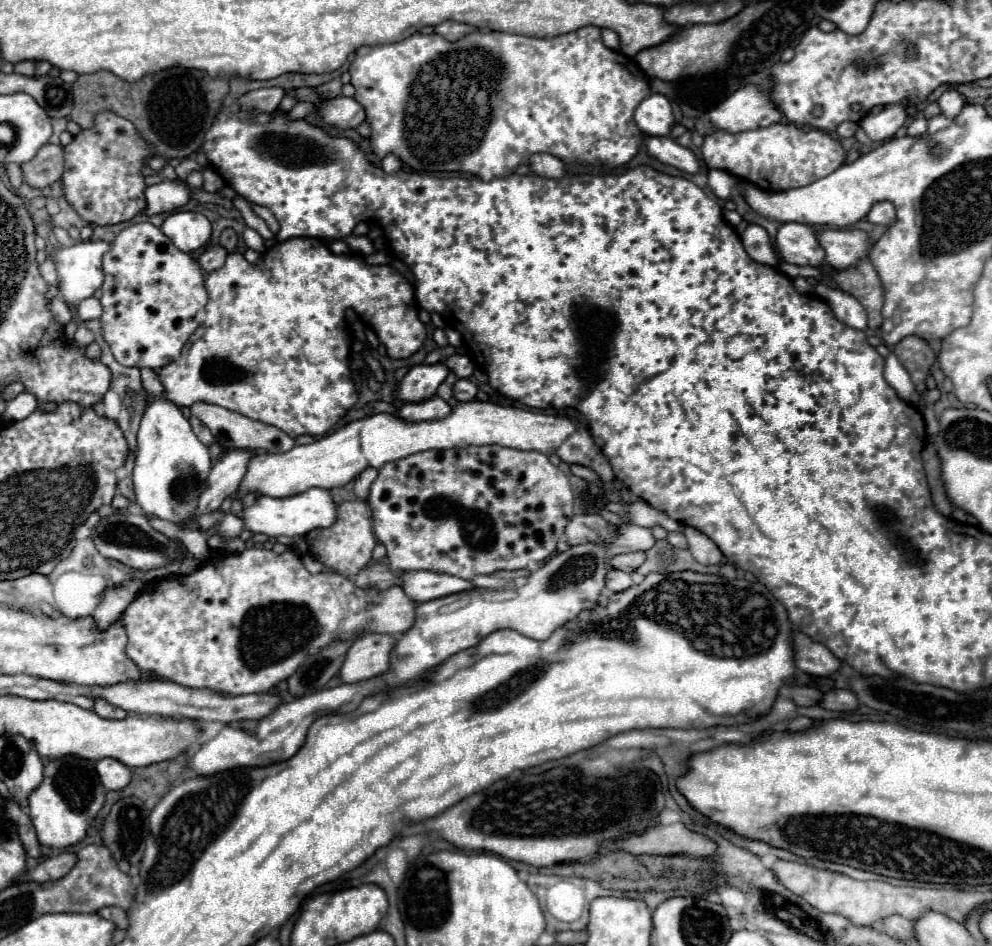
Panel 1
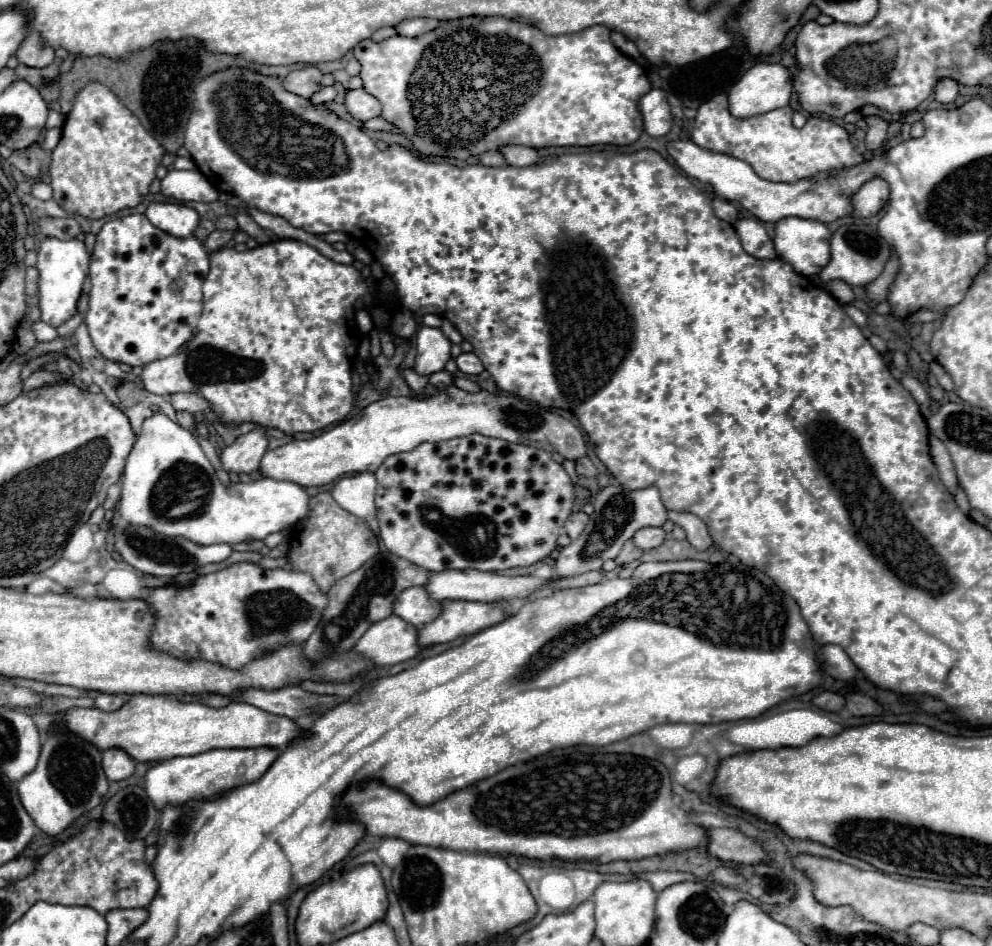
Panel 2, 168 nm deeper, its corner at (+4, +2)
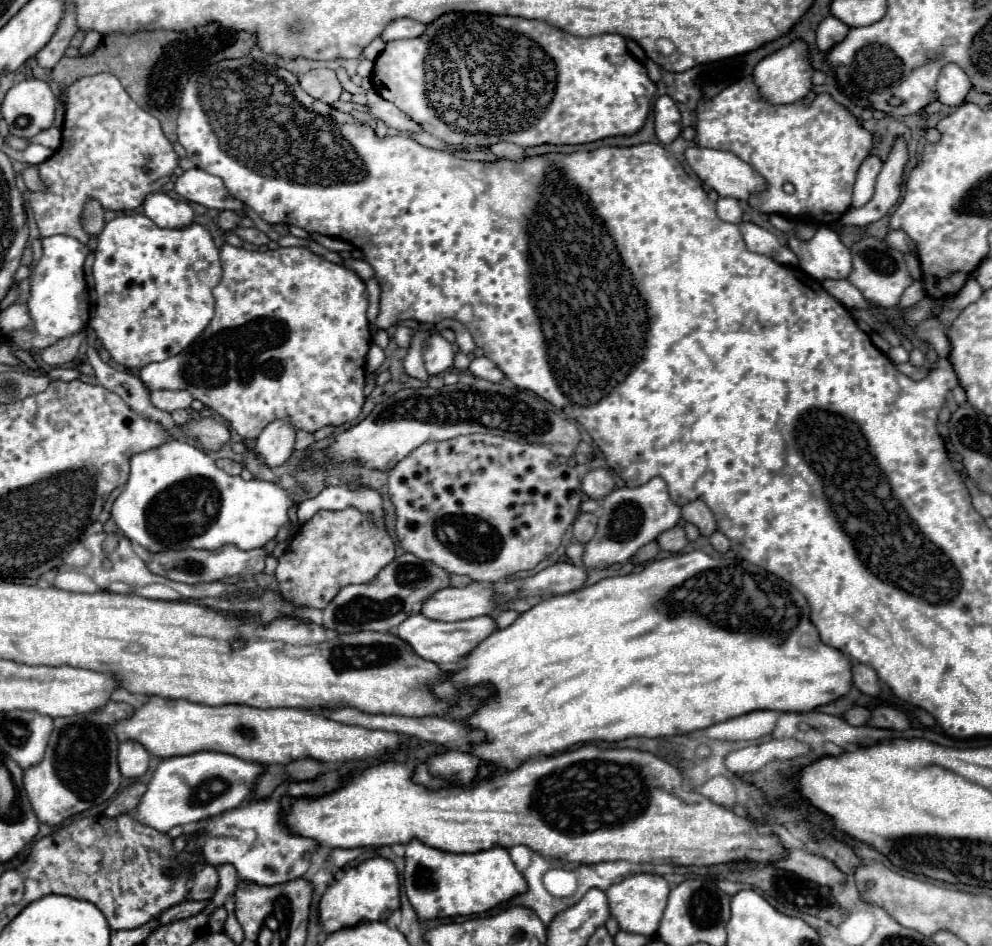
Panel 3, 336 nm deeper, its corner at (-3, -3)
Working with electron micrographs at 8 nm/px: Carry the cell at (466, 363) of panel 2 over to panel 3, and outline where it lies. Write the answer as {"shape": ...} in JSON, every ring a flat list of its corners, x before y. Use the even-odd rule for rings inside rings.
{"shape":[[476,357,468,371,474,375,474,377,482,377,482,379,488,379,488,381,502,381,504,375,502,371,496,367,496,363,492,363,488,357]]}

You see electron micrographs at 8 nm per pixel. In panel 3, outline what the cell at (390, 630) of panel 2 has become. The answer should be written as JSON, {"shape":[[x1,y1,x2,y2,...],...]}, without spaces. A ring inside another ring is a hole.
{"shape":[[422,613,410,615,410,619,406,619,406,623,400,623,400,627,394,629,394,633,400,635,400,639,408,641,422,659,434,661,438,665,460,663,466,655,470,655,470,651,474,651,474,647,480,641,484,641,494,631,496,631,496,621,490,615,474,617,468,621,456,621,456,623,438,623,434,619,426,619,426,615,422,615]]}

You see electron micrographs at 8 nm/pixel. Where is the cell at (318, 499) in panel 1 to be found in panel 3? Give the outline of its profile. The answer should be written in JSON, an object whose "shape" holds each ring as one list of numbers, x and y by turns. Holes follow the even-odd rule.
{"shape":[[180,439,134,455,130,465,130,479,110,515,130,541,152,553,168,549,216,551,224,545,236,545,242,551,264,547,276,537,280,525,288,523,288,509,294,505,292,497,276,483,232,477,218,469,202,449]]}

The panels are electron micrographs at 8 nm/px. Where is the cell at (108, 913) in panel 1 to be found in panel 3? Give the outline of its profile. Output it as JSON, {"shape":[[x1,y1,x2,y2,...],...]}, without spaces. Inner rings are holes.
{"shape":[[184,901,184,903,178,903,176,907,170,907,168,911,164,911,158,919,162,921,162,925,166,925,166,923,172,923,172,921,178,921,178,919,198,915,200,911,206,909,206,905,208,905,208,901]]}

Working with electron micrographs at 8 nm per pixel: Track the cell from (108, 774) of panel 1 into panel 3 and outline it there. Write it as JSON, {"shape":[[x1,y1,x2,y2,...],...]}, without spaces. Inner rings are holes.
{"shape":[[122,741,118,749,118,765,124,777,142,777,148,771,150,753,136,741]]}

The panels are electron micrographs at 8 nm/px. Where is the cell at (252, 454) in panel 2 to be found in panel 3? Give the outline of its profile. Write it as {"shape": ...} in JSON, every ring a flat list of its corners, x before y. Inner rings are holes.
{"shape":[[276,419,258,435,254,453,262,457,268,467,276,467,290,457,294,441,296,429,292,427,292,423,288,419]]}

